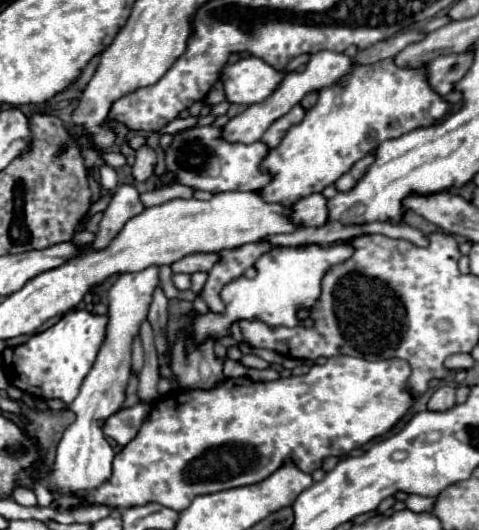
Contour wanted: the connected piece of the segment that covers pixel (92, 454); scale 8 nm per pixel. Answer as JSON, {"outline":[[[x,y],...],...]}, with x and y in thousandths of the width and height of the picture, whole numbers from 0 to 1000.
{"outline":[[[313,500],[288,515],[251,515],[225,549],[225,617],[221,643],[200,674],[196,692],[180,708],[163,749],[150,757],[146,772],[159,779],[159,794],[134,813],[134,825],[117,851],[117,870],[100,896],[100,923],[117,934],[109,957],[159,957],[167,942],[150,930],[209,919],[234,892],[238,847],[217,825],[217,798],[242,775],[255,772],[263,749],[263,726],[271,719],[271,674],[276,643],[292,628],[292,613],[309,594],[322,545],[334,538],[330,504]]]}

